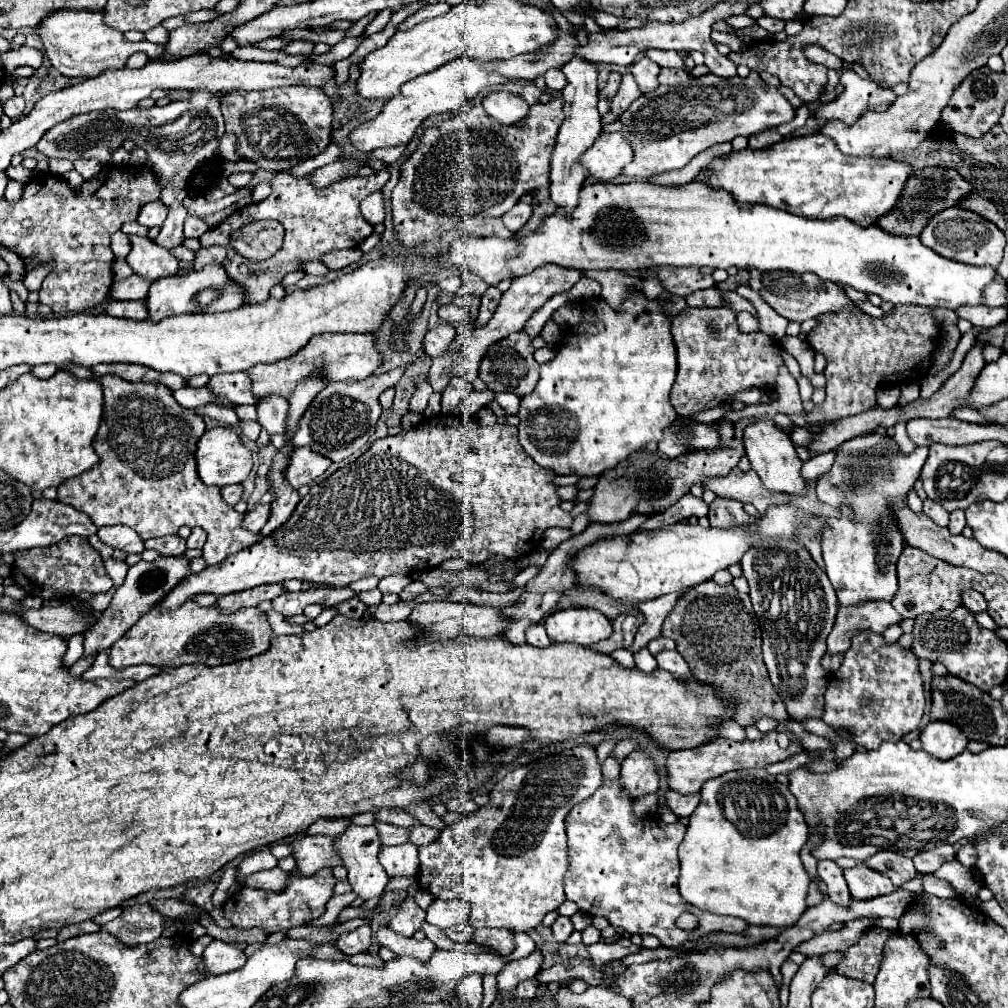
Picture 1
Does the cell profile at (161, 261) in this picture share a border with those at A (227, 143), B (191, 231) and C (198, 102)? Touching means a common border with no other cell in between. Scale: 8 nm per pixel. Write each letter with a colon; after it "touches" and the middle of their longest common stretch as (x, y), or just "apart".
A: apart
B: apart
C: touches (161, 245)

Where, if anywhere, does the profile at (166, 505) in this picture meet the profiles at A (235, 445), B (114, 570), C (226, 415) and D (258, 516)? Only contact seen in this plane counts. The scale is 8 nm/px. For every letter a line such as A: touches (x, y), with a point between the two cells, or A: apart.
A: touches (196, 465)
B: apart
C: touches (196, 413)
D: touches (247, 529)

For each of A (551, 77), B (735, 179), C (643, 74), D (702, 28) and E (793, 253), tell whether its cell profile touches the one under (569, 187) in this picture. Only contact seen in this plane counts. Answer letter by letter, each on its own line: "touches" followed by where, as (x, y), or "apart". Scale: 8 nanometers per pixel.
A: touches (566, 78)
B: apart
C: apart
D: touches (587, 59)
E: touches (574, 209)

